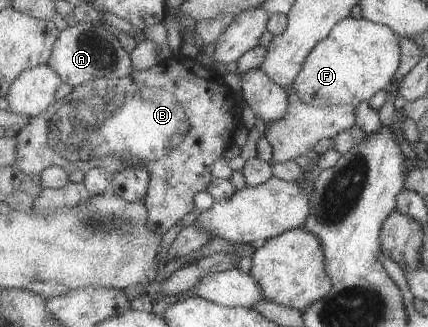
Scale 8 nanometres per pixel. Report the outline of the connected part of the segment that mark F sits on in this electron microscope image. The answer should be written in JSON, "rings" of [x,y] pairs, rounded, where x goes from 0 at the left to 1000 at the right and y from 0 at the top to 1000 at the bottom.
{"rings":[[[813,49],[792,64],[734,150],[710,190],[706,217],[692,232],[687,266],[696,291],[722,318],[776,327],[792,321],[839,324],[874,297],[883,278],[902,272],[911,248],[921,242],[930,205],[935,205],[935,135],[932,107],[897,73],[881,73],[850,52]]]}

